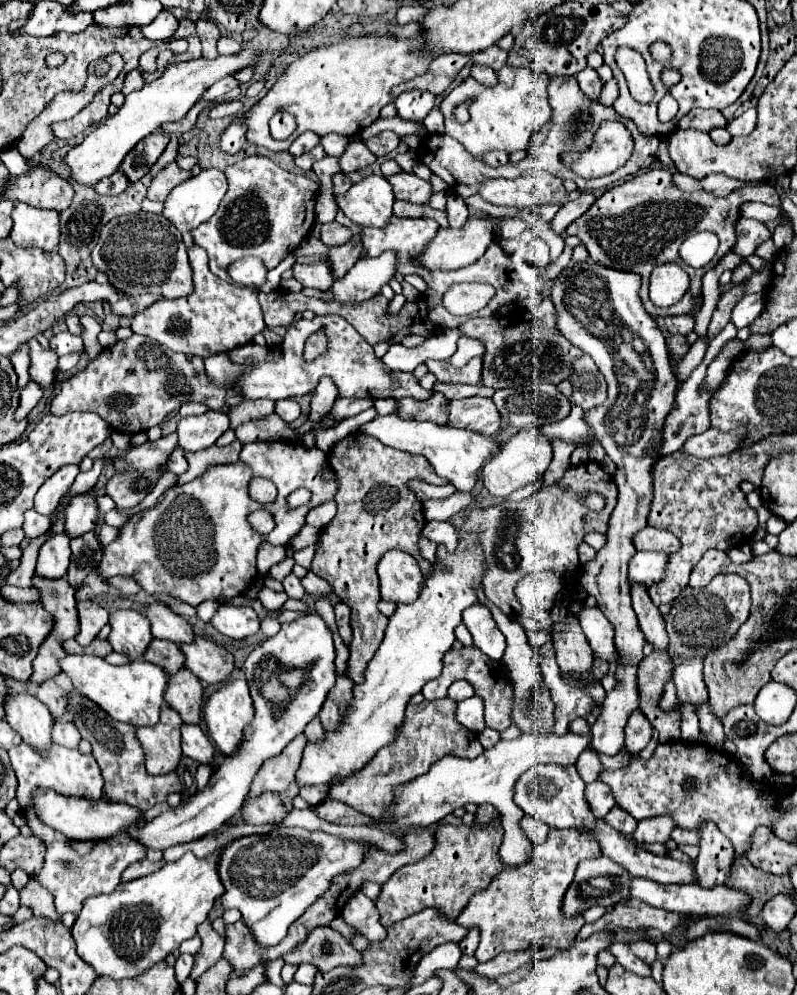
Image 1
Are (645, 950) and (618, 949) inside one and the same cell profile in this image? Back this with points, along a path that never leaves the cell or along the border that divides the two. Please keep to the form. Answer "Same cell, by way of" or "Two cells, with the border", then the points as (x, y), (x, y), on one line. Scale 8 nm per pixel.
Two cells, with the border (629, 944), (631, 951), (639, 959), (641, 959), (641, 961), (645, 961), (645, 963), (647, 963), (647, 965), (650, 966)

